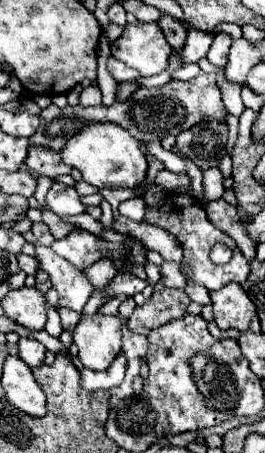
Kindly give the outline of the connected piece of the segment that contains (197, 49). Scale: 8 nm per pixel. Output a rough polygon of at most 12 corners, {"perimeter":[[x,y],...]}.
{"perimeter":[[187,28],[181,50],[183,62],[199,62],[207,56],[213,34]]}

